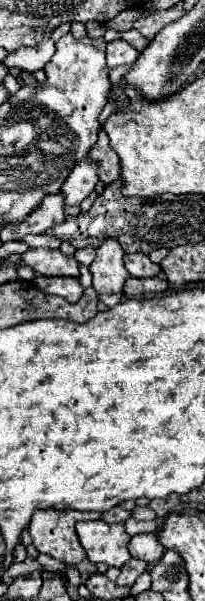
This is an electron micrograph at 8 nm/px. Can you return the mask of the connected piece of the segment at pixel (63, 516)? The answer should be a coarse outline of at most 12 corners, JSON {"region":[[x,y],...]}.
{"region":[[37,510],[29,534],[41,554],[67,566],[85,558],[79,520],[100,512]]}

